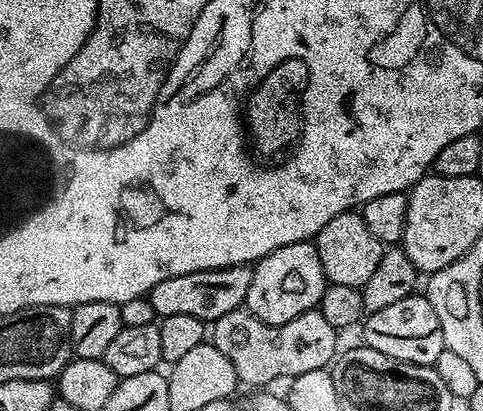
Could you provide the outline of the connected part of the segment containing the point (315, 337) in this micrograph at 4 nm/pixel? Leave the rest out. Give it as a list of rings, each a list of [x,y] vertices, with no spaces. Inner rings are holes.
[[[241,307],[234,311],[226,311],[222,319],[213,321],[210,325],[211,344],[216,345],[218,351],[226,355],[226,359],[230,359],[236,372],[237,382],[244,384],[245,381],[246,384],[252,385],[251,387],[268,387],[271,386],[271,381],[276,381],[279,377],[291,379],[298,375],[306,375],[306,371],[328,369],[338,353],[336,337],[338,330],[330,327],[330,323],[326,323],[326,318],[320,314],[319,308],[306,311],[298,315],[298,319],[290,319],[290,323],[285,325],[267,325],[262,323],[262,319],[255,317],[247,307]]]

